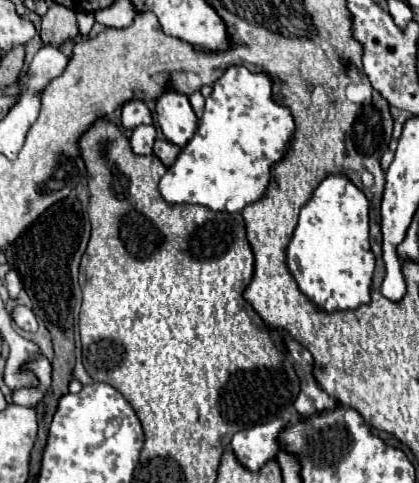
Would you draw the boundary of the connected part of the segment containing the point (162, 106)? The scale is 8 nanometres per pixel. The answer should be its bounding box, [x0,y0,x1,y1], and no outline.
[157,92,197,148]

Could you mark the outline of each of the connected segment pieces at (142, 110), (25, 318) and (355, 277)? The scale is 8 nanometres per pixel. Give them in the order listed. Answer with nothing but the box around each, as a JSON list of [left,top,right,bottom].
[[123,100,151,130],[13,306,37,332],[287,174,375,314]]

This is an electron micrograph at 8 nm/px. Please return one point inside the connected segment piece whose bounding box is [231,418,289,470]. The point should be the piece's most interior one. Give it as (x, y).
(254, 447)

